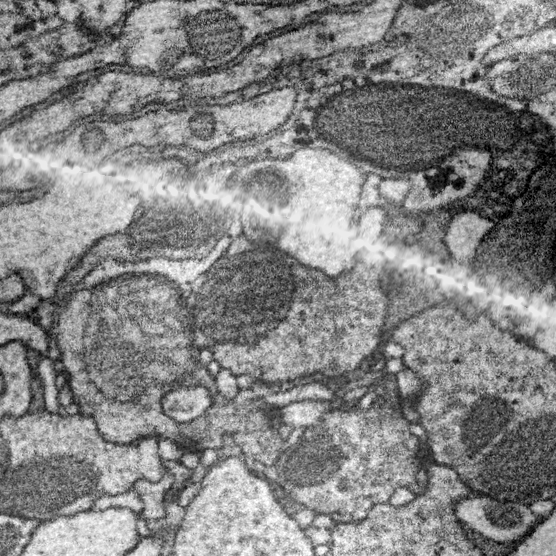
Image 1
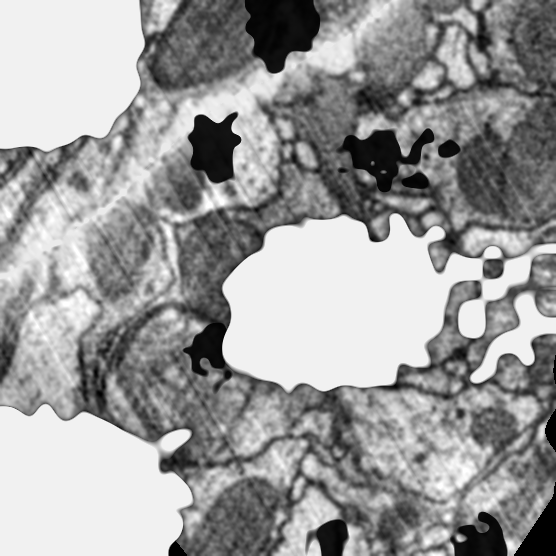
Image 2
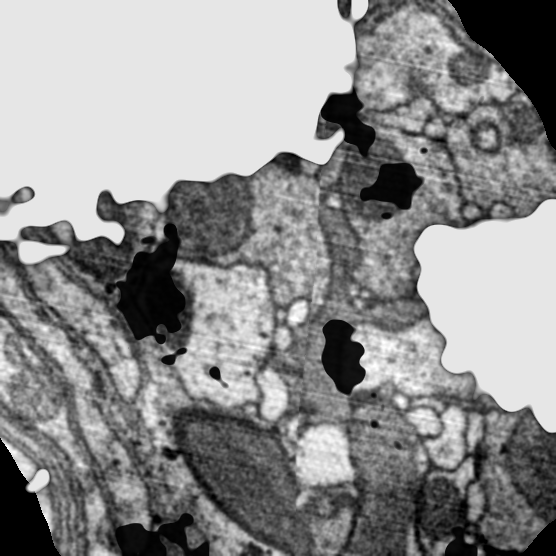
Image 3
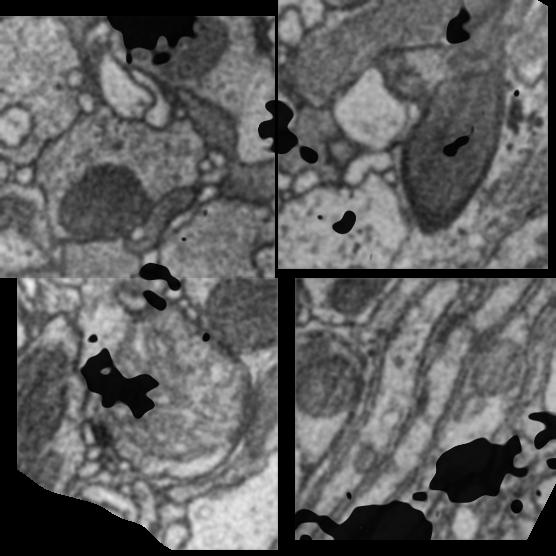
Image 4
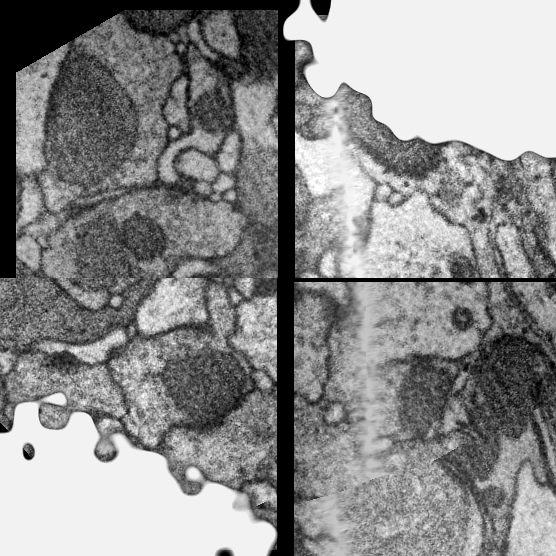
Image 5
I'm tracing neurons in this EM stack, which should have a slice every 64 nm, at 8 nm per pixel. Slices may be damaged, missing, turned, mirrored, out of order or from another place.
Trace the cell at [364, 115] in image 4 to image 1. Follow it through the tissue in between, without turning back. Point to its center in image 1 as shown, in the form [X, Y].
[467, 230]

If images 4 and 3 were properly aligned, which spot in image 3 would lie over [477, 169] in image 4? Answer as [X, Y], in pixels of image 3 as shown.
[220, 493]

